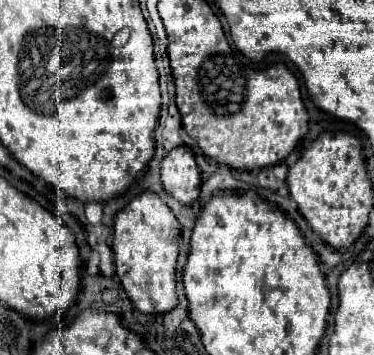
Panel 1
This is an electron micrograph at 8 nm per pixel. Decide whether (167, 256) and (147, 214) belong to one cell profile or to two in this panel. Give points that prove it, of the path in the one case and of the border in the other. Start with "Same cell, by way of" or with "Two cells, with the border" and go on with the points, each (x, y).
Same cell, by way of (157, 230)

